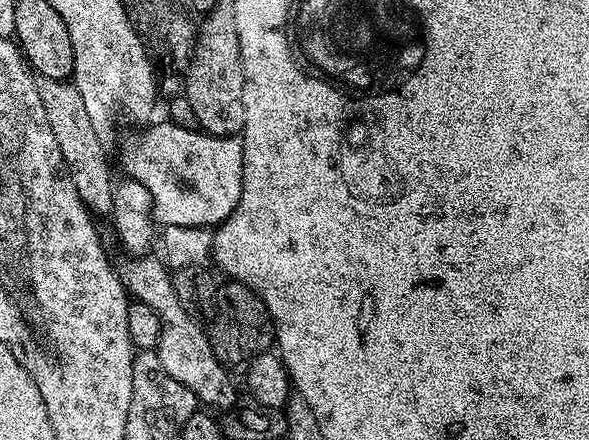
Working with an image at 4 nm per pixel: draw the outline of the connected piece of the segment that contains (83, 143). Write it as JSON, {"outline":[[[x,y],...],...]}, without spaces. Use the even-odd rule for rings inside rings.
{"outline":[[[41,78],[39,82],[39,96],[43,100],[43,108],[47,112],[47,120],[51,124],[51,132],[55,132],[55,140],[59,144],[59,152],[63,152],[63,160],[69,169],[71,180],[94,215],[112,215],[113,212],[113,187],[115,177],[109,171],[109,158],[107,147],[101,143],[99,136],[95,136],[95,128],[91,128],[91,119],[87,116],[87,108],[83,105],[83,96],[79,96],[79,88],[73,86],[72,81],[60,78]]]}

